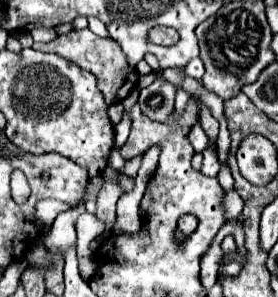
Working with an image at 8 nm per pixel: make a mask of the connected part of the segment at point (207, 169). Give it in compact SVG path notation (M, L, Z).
M207 148L203 152L203 166L201 166L201 172L205 176L215 176L219 172L219 162L215 158L215 148Z

